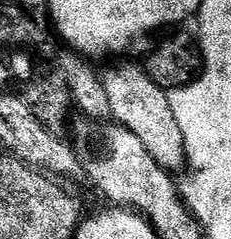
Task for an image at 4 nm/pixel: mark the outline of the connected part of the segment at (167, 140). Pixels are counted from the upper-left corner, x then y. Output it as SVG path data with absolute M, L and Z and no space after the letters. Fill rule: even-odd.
M142 65L111 66L107 71L102 71L101 77L105 93L109 96L111 118L129 132L133 132L133 136L137 136L141 144L145 144L149 156L157 160L161 169L168 172L175 172L178 166L180 169L187 153L177 116L173 116L173 108L169 104L168 91L153 84Z

